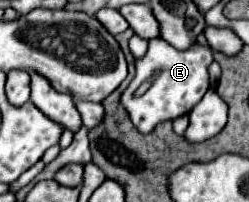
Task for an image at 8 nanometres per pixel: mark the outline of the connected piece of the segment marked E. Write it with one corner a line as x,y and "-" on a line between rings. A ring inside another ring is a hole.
160,37
150,39
148,43
150,45
146,55
136,61
136,77
120,95
122,107
126,109
130,121
140,133
150,133
160,121
172,121
180,115
186,115
208,91
208,65
214,61
214,49
208,45
192,43
186,51
178,51
-
152,77
154,81
150,83
148,91
140,97
134,97
134,91

